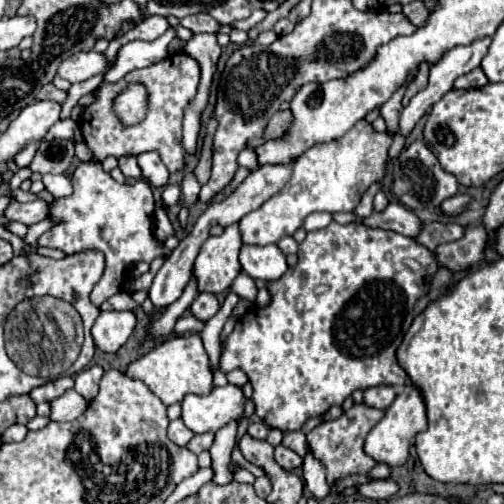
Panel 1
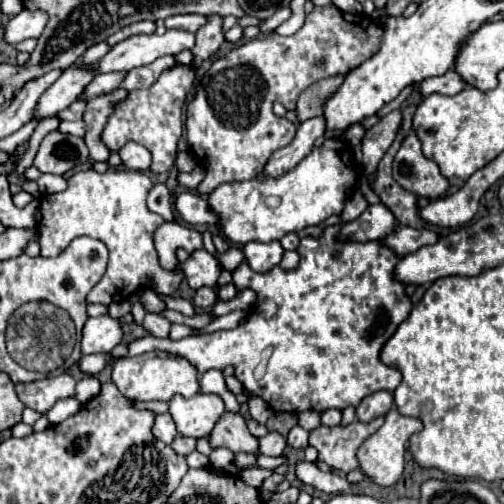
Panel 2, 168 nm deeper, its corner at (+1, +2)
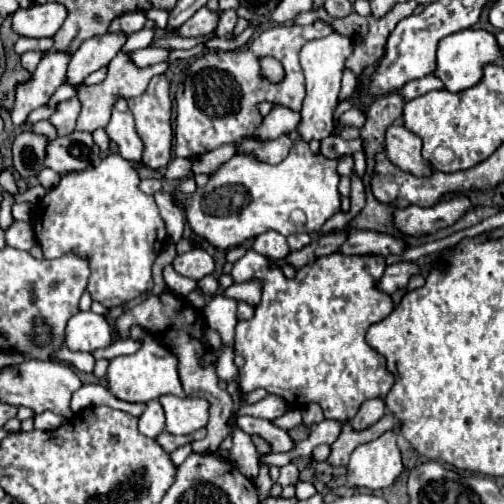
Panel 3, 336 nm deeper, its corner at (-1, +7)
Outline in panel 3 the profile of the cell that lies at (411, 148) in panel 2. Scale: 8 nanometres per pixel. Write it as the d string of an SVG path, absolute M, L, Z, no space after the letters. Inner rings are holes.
M391 124L385 132L385 154L403 172L415 176L429 176L431 168L421 156L421 138L403 128L401 124Z

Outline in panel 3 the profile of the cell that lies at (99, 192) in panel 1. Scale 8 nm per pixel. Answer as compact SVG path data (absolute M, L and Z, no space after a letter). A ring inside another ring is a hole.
M119 154L107 156L99 166L61 176L61 182L53 190L49 190L43 202L33 210L31 226L37 244L43 248L47 260L65 256L69 252L85 256L89 260L91 280L87 282L87 290L91 292L91 298L101 302L103 306L121 306L153 288L151 266L167 240L165 222L159 214L153 196L147 196L139 190L137 170Z

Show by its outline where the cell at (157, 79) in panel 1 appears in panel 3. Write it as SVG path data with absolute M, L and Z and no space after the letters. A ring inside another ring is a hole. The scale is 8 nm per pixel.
M153 76L149 82L147 90L139 98L131 98L129 110L133 112L135 118L135 128L139 138L143 140L143 158L141 162L149 168L163 168L171 160L171 140L173 140L173 130L171 130L171 96L169 96L169 80L161 76Z

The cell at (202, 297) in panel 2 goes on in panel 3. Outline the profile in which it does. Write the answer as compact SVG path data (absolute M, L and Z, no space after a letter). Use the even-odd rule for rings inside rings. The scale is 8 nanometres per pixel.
M205 276L205 278L201 278L199 282L197 282L197 286L199 286L199 290L201 290L201 294L205 294L205 296L215 296L217 292L219 292L219 282L217 282L217 278L215 276Z

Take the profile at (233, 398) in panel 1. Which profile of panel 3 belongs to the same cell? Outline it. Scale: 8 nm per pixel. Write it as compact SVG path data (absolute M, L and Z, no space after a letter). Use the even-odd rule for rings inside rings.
M165 394L159 398L165 412L165 432L169 434L193 434L207 426L209 402L203 398L177 398Z

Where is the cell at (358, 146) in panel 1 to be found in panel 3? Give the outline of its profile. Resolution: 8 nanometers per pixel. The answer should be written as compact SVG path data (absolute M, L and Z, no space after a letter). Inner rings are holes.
M307 142L293 144L289 156L279 164L265 164L253 156L235 154L209 176L209 182L193 194L173 196L173 204L183 208L185 220L197 238L207 240L215 250L231 250L243 242L275 230L283 236L297 232L317 234L321 226L339 212L337 160L313 156Z

